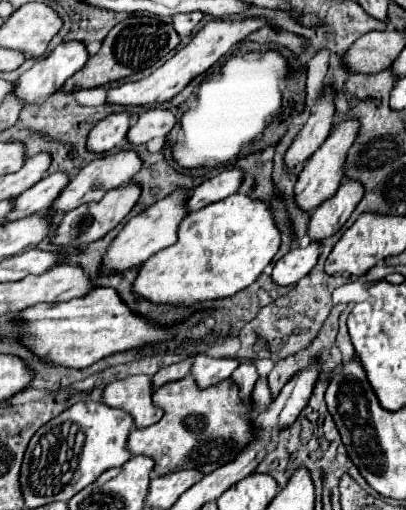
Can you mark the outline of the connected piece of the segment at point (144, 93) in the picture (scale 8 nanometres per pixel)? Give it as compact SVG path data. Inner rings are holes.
M247 17L247 19L239 19L239 21L207 21L185 47L179 47L177 53L165 61L157 71L153 71L149 77L139 79L139 81L129 81L123 85L117 85L109 91L107 101L109 103L117 103L117 105L151 105L151 103L165 103L171 97L175 97L191 79L195 79L197 75L205 73L213 63L217 63L237 41L245 39L249 33L265 27L269 21L267 19L259 19L259 17Z

